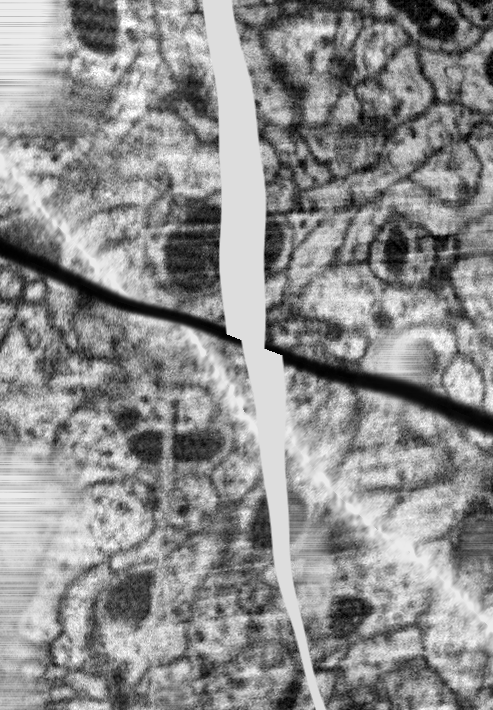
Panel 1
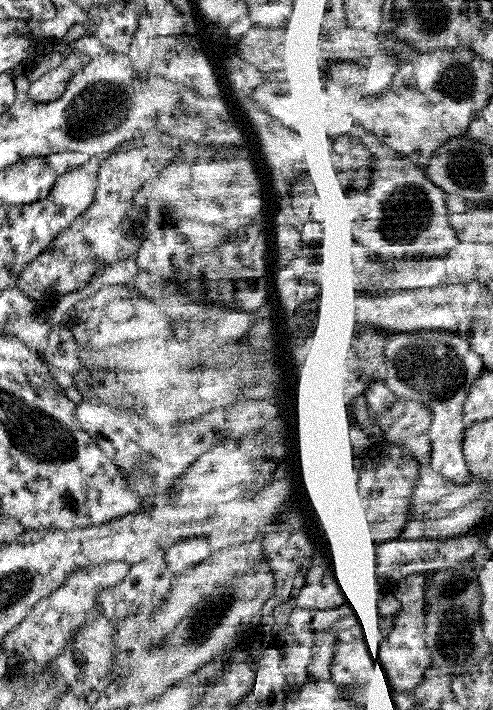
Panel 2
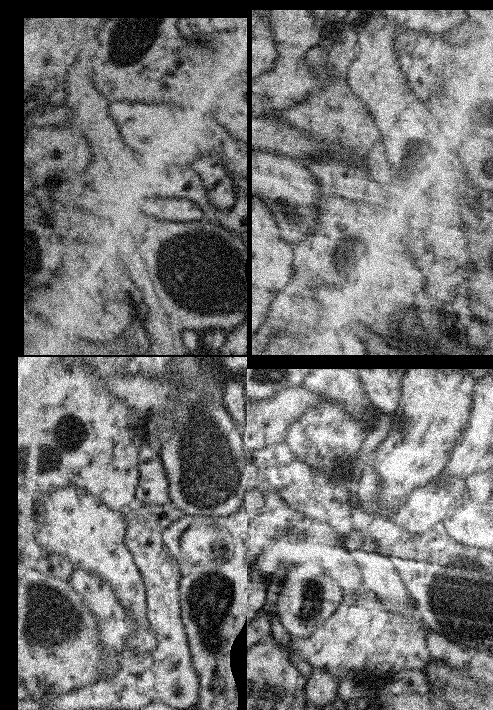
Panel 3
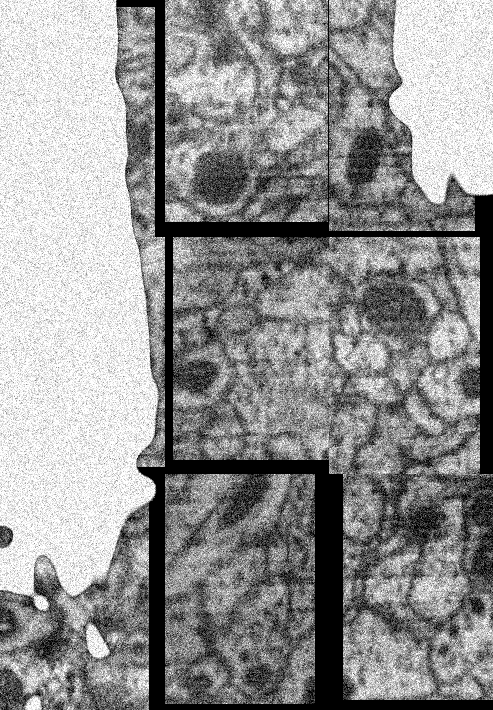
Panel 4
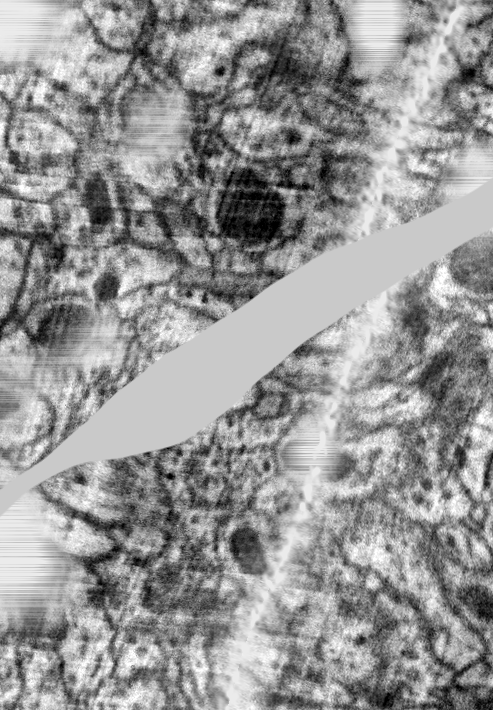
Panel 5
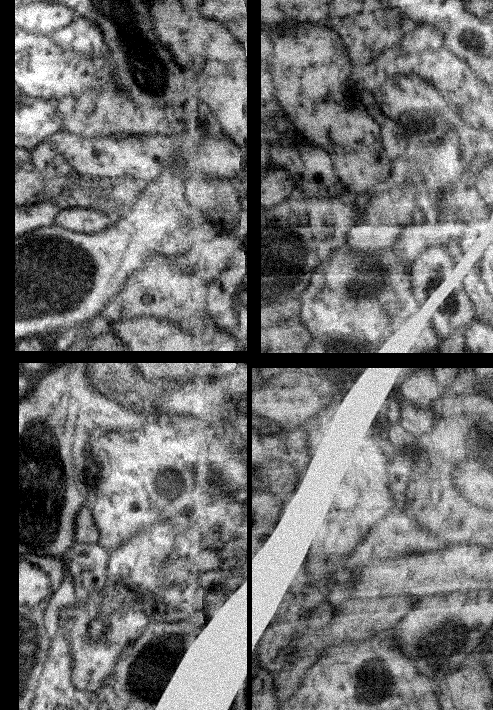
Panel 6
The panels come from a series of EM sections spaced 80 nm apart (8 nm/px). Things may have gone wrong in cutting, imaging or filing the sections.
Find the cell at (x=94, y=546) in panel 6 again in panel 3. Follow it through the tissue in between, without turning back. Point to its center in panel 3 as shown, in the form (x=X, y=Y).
(x=167, y=674)

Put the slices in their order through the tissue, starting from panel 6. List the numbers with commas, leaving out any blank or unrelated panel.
6, 3, 1, 5, 4, 2

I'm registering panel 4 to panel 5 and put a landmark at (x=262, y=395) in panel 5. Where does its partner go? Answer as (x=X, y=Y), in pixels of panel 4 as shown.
(x=246, y=307)

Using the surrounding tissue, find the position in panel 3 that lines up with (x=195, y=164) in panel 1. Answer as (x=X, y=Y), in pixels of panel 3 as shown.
(x=488, y=514)

